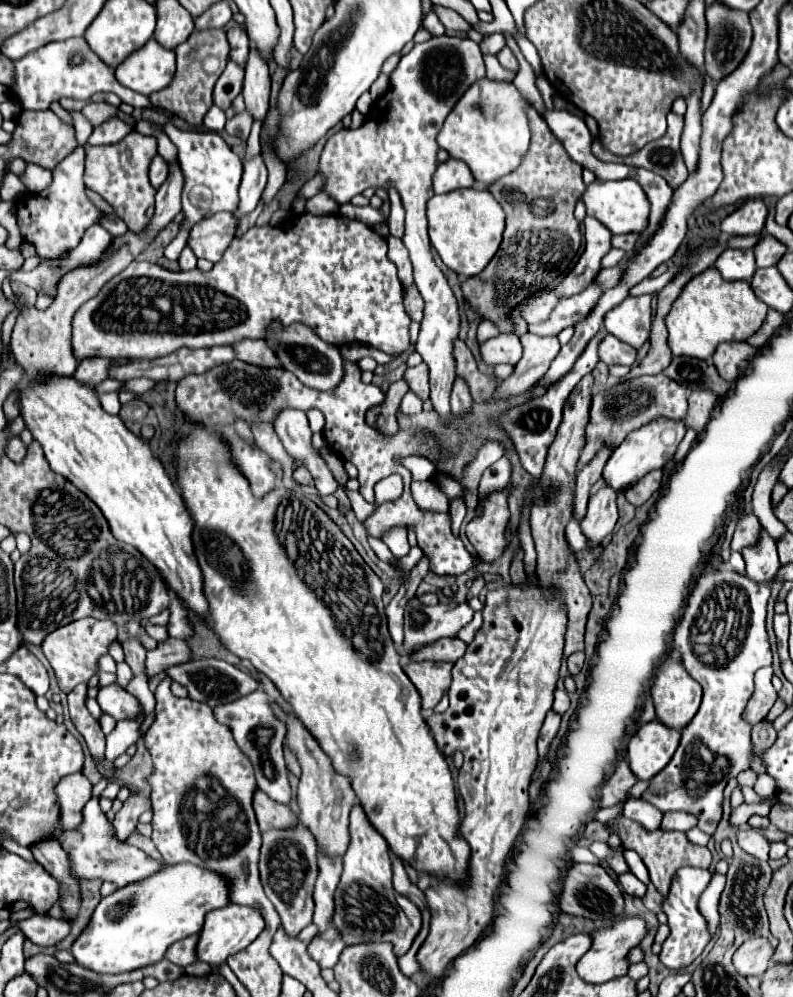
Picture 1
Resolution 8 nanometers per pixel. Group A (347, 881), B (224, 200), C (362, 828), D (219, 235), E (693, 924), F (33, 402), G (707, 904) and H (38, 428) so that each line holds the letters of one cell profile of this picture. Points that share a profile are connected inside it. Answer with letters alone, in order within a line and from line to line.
A C
B
D
E
F H
G

